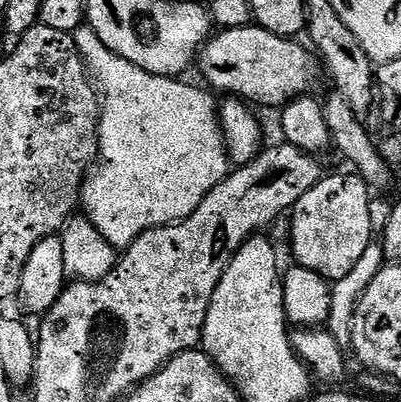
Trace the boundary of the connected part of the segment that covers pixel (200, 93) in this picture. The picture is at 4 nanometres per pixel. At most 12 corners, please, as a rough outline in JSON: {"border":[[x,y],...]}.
{"border":[[73,36],[101,98],[81,209],[116,250],[227,178],[206,88]]}

